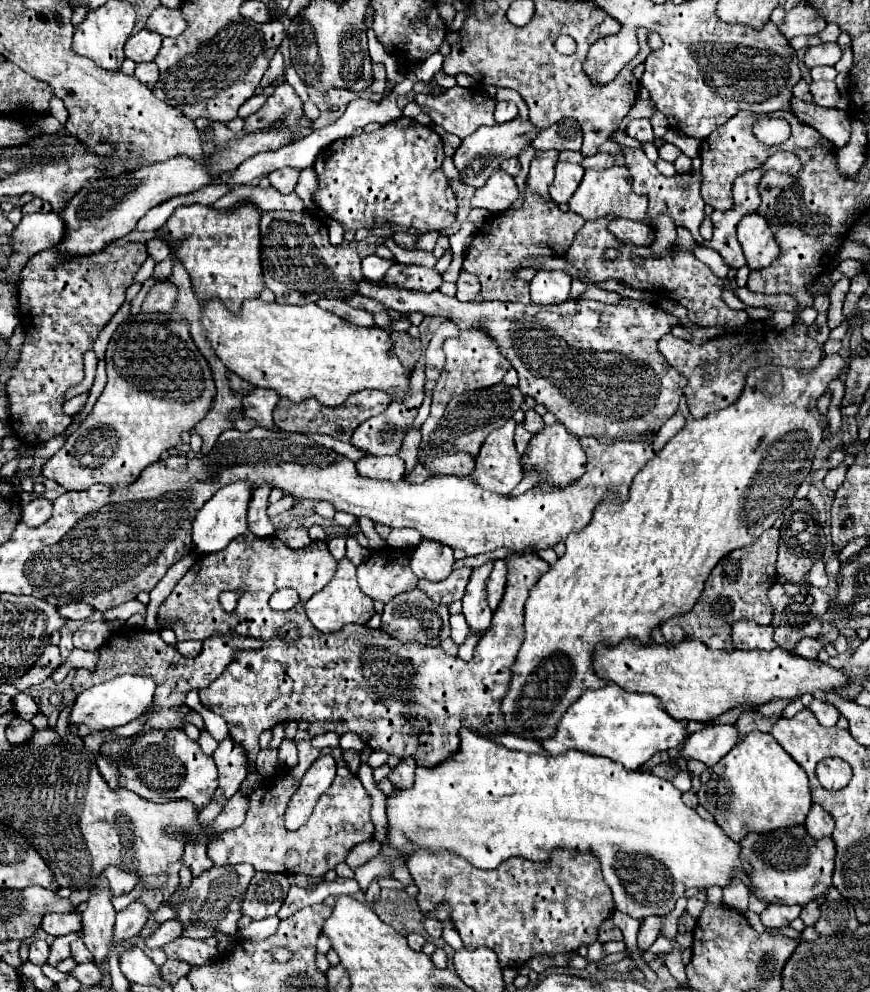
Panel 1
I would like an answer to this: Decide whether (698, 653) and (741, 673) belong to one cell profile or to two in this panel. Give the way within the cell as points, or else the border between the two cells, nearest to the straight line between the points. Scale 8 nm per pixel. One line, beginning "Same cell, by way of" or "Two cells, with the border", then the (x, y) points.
Same cell, by way of (717, 667)

